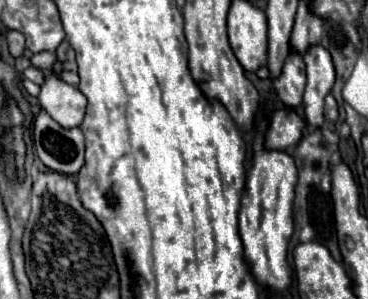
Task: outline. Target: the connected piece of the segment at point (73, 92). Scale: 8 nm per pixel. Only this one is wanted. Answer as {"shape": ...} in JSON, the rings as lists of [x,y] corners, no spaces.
{"shape":[[[49,74],[45,78],[39,94],[39,104],[63,128],[81,126],[87,108],[85,96],[75,86],[63,82],[57,74]]]}

